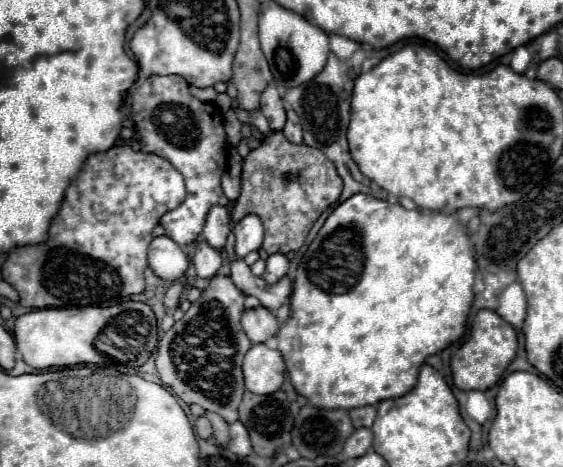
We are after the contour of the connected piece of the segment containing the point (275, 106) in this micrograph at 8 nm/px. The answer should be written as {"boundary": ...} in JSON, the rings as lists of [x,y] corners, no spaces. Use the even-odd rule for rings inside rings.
{"boundary":[[[270,84],[270,86],[262,92],[260,112],[268,118],[272,130],[282,130],[282,128],[284,128],[284,124],[286,124],[286,112],[284,112],[282,98],[280,98],[280,94],[278,94],[278,90],[276,90],[274,84]]]}

